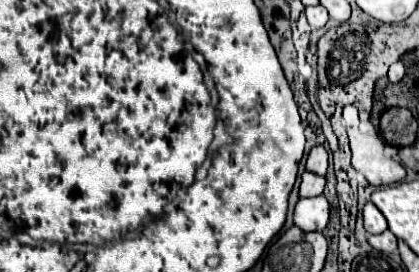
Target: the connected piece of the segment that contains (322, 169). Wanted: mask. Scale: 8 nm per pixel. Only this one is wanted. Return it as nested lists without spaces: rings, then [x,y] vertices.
[[[322,146],[312,148],[312,152],[306,160],[306,170],[312,174],[318,174],[318,176],[326,176],[326,168],[328,168],[328,152]]]

